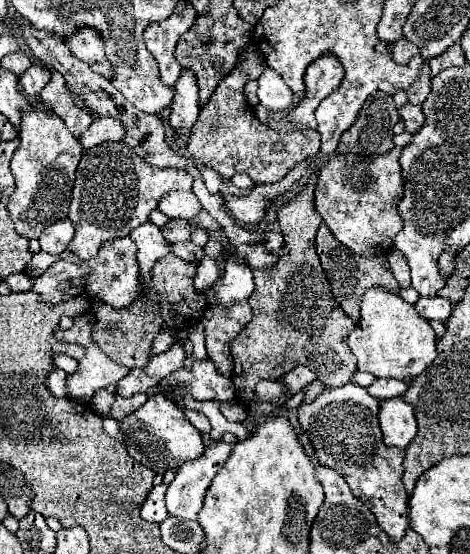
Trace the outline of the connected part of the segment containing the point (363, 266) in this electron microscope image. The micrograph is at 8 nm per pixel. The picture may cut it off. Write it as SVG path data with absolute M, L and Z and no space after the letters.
M322 222L320 228L318 228L318 234L316 234L316 252L320 256L320 262L322 262L322 268L326 270L326 278L330 282L330 288L332 288L332 294L336 296L336 300L340 302L342 310L358 322L360 318L360 300L362 300L362 294L366 288L374 286L374 284L380 284L388 290L398 290L398 282L396 278L392 276L392 270L388 266L388 258L386 254L382 256L374 256L374 258L366 258L366 256L358 256L354 254L350 248L346 248L344 244L340 244L330 228Z

